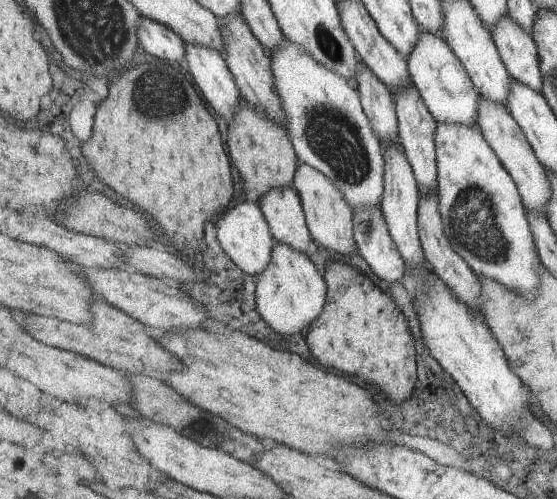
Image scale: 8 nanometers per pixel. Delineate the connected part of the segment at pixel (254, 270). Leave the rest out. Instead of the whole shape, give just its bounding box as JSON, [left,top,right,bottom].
[214,201,277,278]

